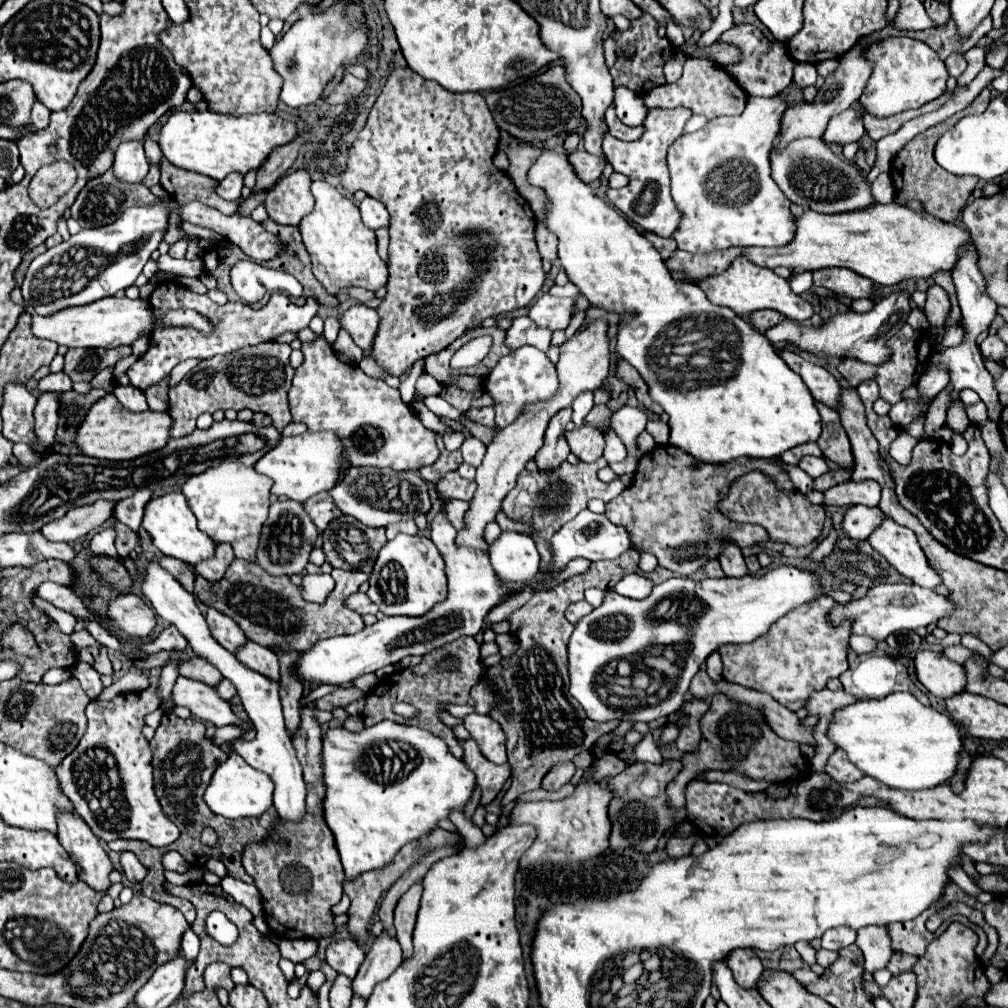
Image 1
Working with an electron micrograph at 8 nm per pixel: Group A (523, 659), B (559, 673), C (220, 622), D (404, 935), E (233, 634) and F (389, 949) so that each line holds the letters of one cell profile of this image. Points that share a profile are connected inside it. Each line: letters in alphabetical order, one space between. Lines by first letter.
A B
C E
D
F

